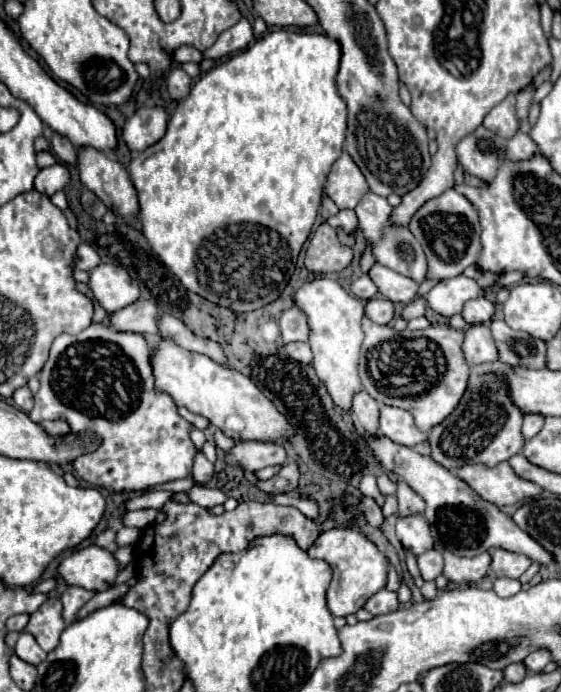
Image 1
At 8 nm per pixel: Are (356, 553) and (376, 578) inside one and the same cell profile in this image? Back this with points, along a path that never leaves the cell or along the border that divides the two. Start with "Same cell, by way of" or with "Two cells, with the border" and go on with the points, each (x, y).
Same cell, by way of (366, 564)

